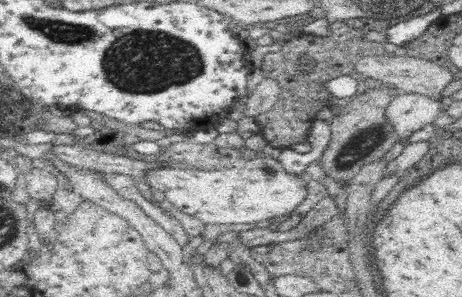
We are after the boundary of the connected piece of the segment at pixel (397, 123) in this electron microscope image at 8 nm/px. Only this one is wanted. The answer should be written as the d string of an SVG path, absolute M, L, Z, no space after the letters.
M400 92L386 108L386 117L398 137L410 137L444 113L441 100Z

